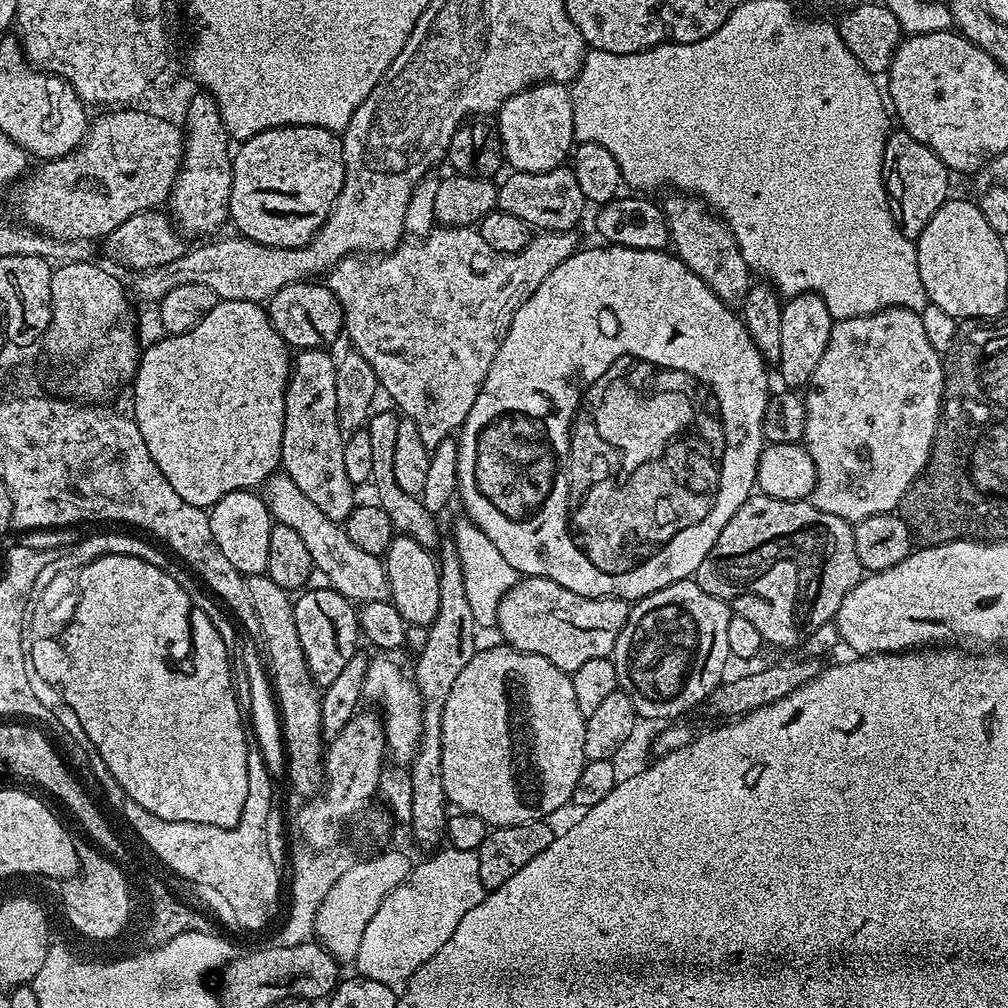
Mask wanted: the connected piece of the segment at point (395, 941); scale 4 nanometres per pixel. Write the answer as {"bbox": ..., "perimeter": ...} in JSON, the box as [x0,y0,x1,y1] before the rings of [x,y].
{"bbox":[354,847,485,994],"perimeter":[[[441,847],[421,864],[419,861],[411,874],[386,894],[382,906],[378,906],[362,934],[354,961],[355,971],[367,980],[390,986],[397,994],[403,992],[412,975],[450,942],[450,934],[458,930],[458,922],[462,922],[485,895],[482,878],[478,878],[475,852]]]}

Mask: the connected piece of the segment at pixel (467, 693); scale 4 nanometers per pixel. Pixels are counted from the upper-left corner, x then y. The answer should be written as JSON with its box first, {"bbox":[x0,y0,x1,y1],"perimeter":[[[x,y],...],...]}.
{"bbox":[442,646,586,828],"perimeter":[[[511,646],[499,647],[488,648],[485,652],[484,649],[477,651],[476,655],[470,658],[470,662],[466,662],[462,674],[458,674],[457,680],[454,681],[450,698],[446,698],[446,710],[442,714],[442,786],[448,795],[448,803],[453,809],[482,818],[492,828],[551,817],[551,812],[558,811],[563,804],[567,805],[571,801],[574,785],[578,782],[578,774],[582,774],[586,763],[584,758],[586,717],[582,714],[582,710],[578,710],[578,702],[574,699],[571,675],[538,654],[519,652]]]}

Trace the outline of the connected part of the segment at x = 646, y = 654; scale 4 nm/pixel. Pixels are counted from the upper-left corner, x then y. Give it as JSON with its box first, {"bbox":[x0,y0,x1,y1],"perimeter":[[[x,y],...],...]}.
{"bbox":[610,578,733,722],"perimeter":[[[692,578],[679,580],[654,594],[643,596],[629,607],[628,621],[622,634],[618,634],[618,642],[610,659],[616,667],[617,681],[629,680],[644,695],[632,696],[637,717],[672,722],[683,717],[680,716],[683,712],[688,712],[691,708],[699,709],[703,705],[704,699],[726,676],[724,667],[730,663],[726,633],[733,614],[723,600],[706,594],[706,590],[702,590],[702,586],[698,586]]]}

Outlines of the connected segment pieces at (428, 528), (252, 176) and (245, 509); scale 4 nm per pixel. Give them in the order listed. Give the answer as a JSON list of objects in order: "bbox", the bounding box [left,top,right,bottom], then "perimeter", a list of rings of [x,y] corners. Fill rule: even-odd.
[{"bbox":[366,411,442,550],"perimeter":[[[373,411],[366,423],[366,431],[370,434],[370,447],[374,457],[374,470],[372,471],[372,480],[374,485],[376,484],[374,500],[382,510],[386,510],[386,514],[390,514],[392,527],[399,535],[414,538],[414,542],[418,542],[423,548],[432,550],[442,540],[440,528],[436,525],[437,517],[430,510],[426,510],[420,496],[406,494],[406,490],[402,490],[402,486],[398,486],[398,481],[394,478],[394,445],[401,417],[395,411],[392,412]]]},{"bbox":[228,124,344,248],"perimeter":[[[291,124],[290,126],[286,126],[285,128],[271,128],[270,130],[266,130],[262,134],[254,134],[249,140],[243,141],[239,145],[240,148],[235,149],[234,155],[232,156],[232,185],[230,186],[230,198],[228,199],[228,215],[230,217],[231,223],[236,223],[235,231],[239,233],[239,235],[243,236],[245,240],[253,240],[254,242],[258,242],[259,244],[265,244],[266,246],[278,246],[279,248],[301,248],[303,244],[308,244],[312,240],[312,236],[317,232],[317,230],[324,225],[326,222],[326,218],[331,214],[332,208],[336,205],[336,199],[338,198],[338,194],[342,190],[342,186],[344,185],[344,141],[341,139],[337,133],[331,132],[330,130],[326,130],[325,128],[319,128],[318,126],[306,126],[305,124]]]},{"bbox":[208,490,273,577],"perimeter":[[[241,490],[226,494],[208,512],[210,530],[218,550],[226,554],[226,559],[245,577],[258,576],[268,571],[270,558],[270,530],[273,526],[272,513],[268,505],[255,491]],[[256,495],[256,496],[255,496]]]}]

